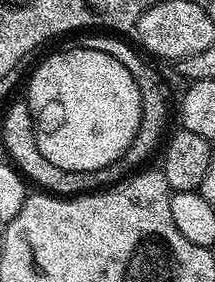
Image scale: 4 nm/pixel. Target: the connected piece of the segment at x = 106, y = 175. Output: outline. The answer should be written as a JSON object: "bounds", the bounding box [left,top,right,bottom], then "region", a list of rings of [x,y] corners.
{"bounds":[88,35,172,190],"region":[[[102,35],[106,37],[94,37],[88,41],[89,48],[99,49],[108,55],[112,55],[116,59],[116,63],[124,63],[124,67],[128,67],[128,75],[132,75],[132,79],[136,79],[136,87],[140,91],[140,99],[142,100],[142,118],[140,119],[140,127],[136,131],[136,135],[132,139],[132,143],[128,147],[128,151],[124,151],[124,155],[118,161],[114,161],[108,167],[100,167],[98,169],[98,177],[94,177],[94,190],[101,190],[103,187],[113,187],[120,181],[125,181],[139,167],[145,166],[150,156],[163,144],[164,134],[167,132],[166,120],[169,119],[170,113],[172,117],[172,105],[170,109],[170,93],[166,90],[166,85],[162,82],[162,77],[141,57],[143,54],[137,48],[133,49],[126,41],[121,41],[118,35]]]}

